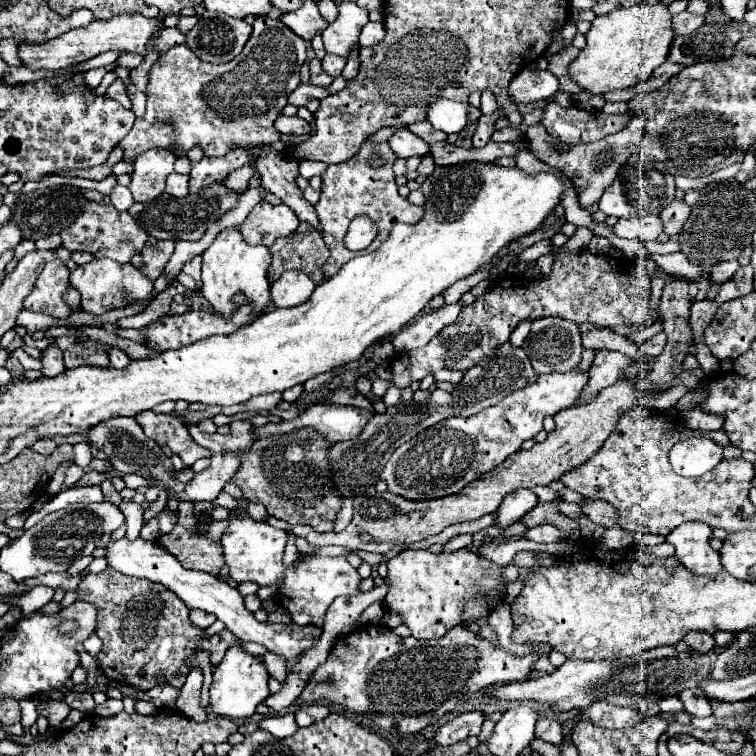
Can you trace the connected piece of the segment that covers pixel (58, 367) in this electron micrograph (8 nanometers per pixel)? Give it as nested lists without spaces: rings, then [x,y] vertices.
[[[50,344],[46,350],[40,352],[40,362],[42,362],[44,376],[58,376],[66,370],[64,360],[62,360],[62,350],[54,344]]]

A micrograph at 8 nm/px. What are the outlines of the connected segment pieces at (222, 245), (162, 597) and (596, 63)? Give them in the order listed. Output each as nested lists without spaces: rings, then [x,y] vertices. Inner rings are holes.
[[[228,228],[216,236],[212,246],[202,254],[202,296],[212,304],[212,308],[224,316],[230,318],[240,304],[234,302],[236,294],[244,294],[244,304],[252,306],[256,316],[262,316],[272,306],[270,298],[270,284],[266,278],[266,246],[248,246],[236,228]]]
[[[110,566],[100,574],[86,576],[78,586],[78,600],[90,602],[98,608],[98,624],[96,634],[102,640],[102,650],[96,654],[96,662],[100,662],[102,672],[108,680],[118,684],[134,686],[136,690],[150,690],[158,686],[158,676],[166,676],[166,684],[174,688],[182,688],[192,666],[186,664],[192,654],[198,650],[210,652],[210,666],[216,668],[224,652],[238,642],[234,634],[220,632],[214,634],[208,644],[202,640],[202,630],[190,622],[190,608],[176,596],[166,590],[166,586],[158,586],[154,582],[146,582],[142,578],[130,578]]]
[[[632,4],[612,10],[592,20],[586,34],[586,48],[570,62],[570,78],[594,96],[604,96],[612,90],[632,88],[652,76],[652,72],[668,58],[672,44],[668,6]]]

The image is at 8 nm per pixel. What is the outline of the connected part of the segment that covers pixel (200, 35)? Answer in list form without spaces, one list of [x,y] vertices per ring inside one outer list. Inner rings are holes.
[[[204,10],[198,24],[186,34],[186,46],[204,62],[224,64],[234,60],[252,34],[244,20]]]

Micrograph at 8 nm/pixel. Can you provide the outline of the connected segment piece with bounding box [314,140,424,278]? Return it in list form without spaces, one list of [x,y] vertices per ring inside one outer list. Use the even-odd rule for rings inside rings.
[[[366,140],[360,148],[360,152],[342,162],[342,164],[330,164],[326,168],[326,172],[322,174],[322,180],[324,180],[324,186],[322,186],[322,194],[320,194],[320,200],[318,204],[314,206],[316,212],[318,212],[318,218],[320,218],[320,224],[322,224],[322,234],[324,234],[324,242],[330,250],[330,258],[326,260],[326,266],[322,266],[326,278],[334,276],[348,260],[352,260],[354,256],[358,256],[360,252],[350,252],[346,246],[344,246],[344,236],[348,232],[348,224],[352,222],[354,216],[358,214],[366,214],[370,216],[376,226],[378,226],[378,238],[366,248],[362,250],[364,254],[370,254],[372,250],[376,250],[392,232],[394,224],[416,224],[422,220],[424,216],[424,208],[422,206],[414,206],[408,202],[408,198],[402,198],[398,194],[398,186],[396,186],[396,176],[392,172],[392,164],[396,160],[396,154],[392,152],[392,148],[388,146],[388,142],[372,142],[372,140]],[[370,154],[380,154],[386,164],[380,166],[380,168],[372,168],[368,164],[368,158]]]

